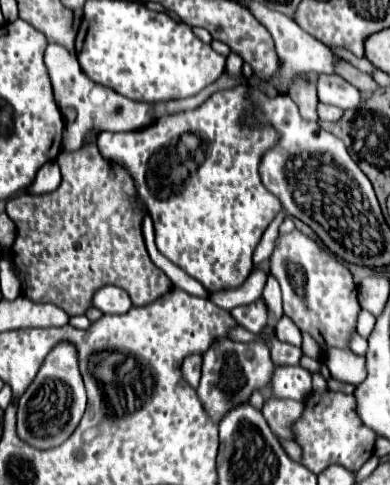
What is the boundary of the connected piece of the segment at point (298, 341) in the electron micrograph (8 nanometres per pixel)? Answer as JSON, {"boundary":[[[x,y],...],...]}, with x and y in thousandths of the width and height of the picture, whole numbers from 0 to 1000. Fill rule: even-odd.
{"boundary":[[[723,654],[713,666],[708,666],[708,699],[728,703],[728,707],[744,707],[744,711],[759,711],[769,715],[774,711],[774,691],[769,691],[769,678],[754,670],[754,662],[744,654]]]}

